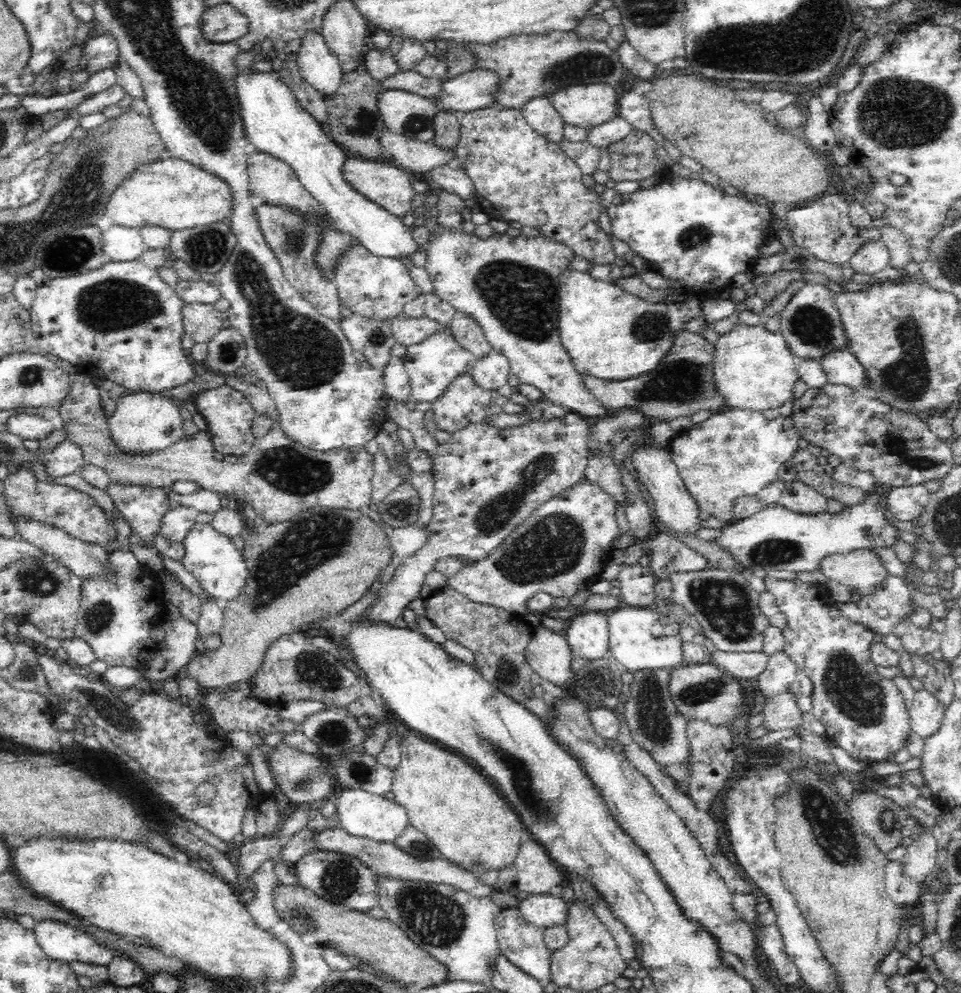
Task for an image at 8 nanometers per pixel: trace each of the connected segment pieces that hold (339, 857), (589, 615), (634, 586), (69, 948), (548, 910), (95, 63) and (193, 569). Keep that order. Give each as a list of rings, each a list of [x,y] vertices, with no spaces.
[[[312,850],[294,864],[294,867],[297,884],[321,898],[365,913],[379,904],[376,877],[372,870],[348,853]]]
[[[586,612],[569,621],[564,633],[575,656],[594,660],[609,650],[608,612]]]
[[[621,564],[617,580],[620,581],[620,599],[628,605],[639,605],[640,608],[648,608],[658,605],[658,597],[655,595],[657,578],[652,574],[649,566],[633,566]]]
[[[58,921],[36,923],[33,931],[42,951],[54,960],[107,966],[117,954],[88,933]]]
[[[550,893],[528,895],[519,902],[521,915],[532,924],[544,929],[552,924],[565,924],[565,913],[568,905],[562,897],[554,897]]]
[[[106,32],[101,35],[92,34],[82,47],[90,77],[104,69],[112,69],[120,62],[116,41]]]
[[[197,522],[191,526],[190,534],[182,543],[186,549],[183,566],[209,596],[225,602],[234,600],[240,594],[248,578],[248,569],[242,552],[235,547],[231,538],[216,532],[211,523]]]

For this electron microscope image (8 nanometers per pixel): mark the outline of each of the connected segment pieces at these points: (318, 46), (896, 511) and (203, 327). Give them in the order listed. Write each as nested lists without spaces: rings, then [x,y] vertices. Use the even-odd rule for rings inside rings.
[[[315,29],[304,32],[296,57],[302,78],[321,94],[332,94],[338,90],[343,77],[341,60],[327,47],[321,32]]]
[[[923,484],[892,487],[887,494],[887,510],[902,522],[913,522],[924,512],[931,492]]]
[[[202,303],[185,304],[183,311],[183,327],[187,336],[190,336],[196,343],[208,343],[218,332],[225,328],[226,311],[224,305],[205,305]]]

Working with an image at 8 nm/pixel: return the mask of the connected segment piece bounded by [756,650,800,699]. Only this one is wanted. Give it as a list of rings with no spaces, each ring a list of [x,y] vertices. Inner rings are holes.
[[[778,651],[769,656],[767,667],[757,676],[758,686],[767,698],[782,694],[788,690],[790,682],[800,678],[800,670],[786,652]]]

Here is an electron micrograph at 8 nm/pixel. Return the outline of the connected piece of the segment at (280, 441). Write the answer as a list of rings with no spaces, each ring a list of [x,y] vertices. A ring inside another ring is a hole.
[[[77,372],[74,375],[72,381],[69,382],[68,392],[65,394],[65,398],[61,401],[61,404],[57,406],[58,412],[60,412],[60,417],[62,417],[62,427],[66,428],[66,440],[70,441],[71,444],[78,446],[79,450],[83,454],[83,462],[88,465],[94,465],[98,468],[104,470],[111,482],[122,483],[122,484],[134,484],[134,485],[152,485],[156,488],[172,487],[172,484],[176,484],[179,481],[191,481],[196,482],[203,490],[208,490],[210,492],[217,492],[218,494],[225,493],[234,493],[239,497],[239,503],[243,504],[246,502],[249,506],[255,509],[255,512],[260,515],[266,525],[278,524],[284,522],[284,520],[290,520],[293,516],[296,516],[297,512],[304,510],[304,508],[312,508],[312,506],[320,505],[326,508],[344,508],[358,510],[360,507],[365,507],[371,504],[372,500],[372,478],[374,476],[374,455],[366,452],[363,448],[360,449],[340,449],[340,450],[330,450],[330,451],[320,451],[308,448],[303,444],[294,442],[290,440],[285,435],[285,432],[281,429],[280,426],[274,426],[272,429],[268,430],[264,436],[255,437],[252,442],[252,446],[238,456],[238,461],[235,464],[228,463],[222,460],[216,460],[214,458],[215,448],[213,447],[210,435],[206,430],[199,430],[194,436],[188,436],[184,439],[176,440],[172,442],[170,446],[166,448],[160,448],[160,450],[150,450],[150,452],[124,452],[123,448],[119,447],[117,442],[114,442],[114,439],[111,435],[111,428],[109,427],[109,420],[104,414],[104,408],[102,408],[102,398],[100,398],[100,392],[98,391],[98,386],[95,384],[96,378],[93,378],[91,375],[82,375],[80,372]]]

